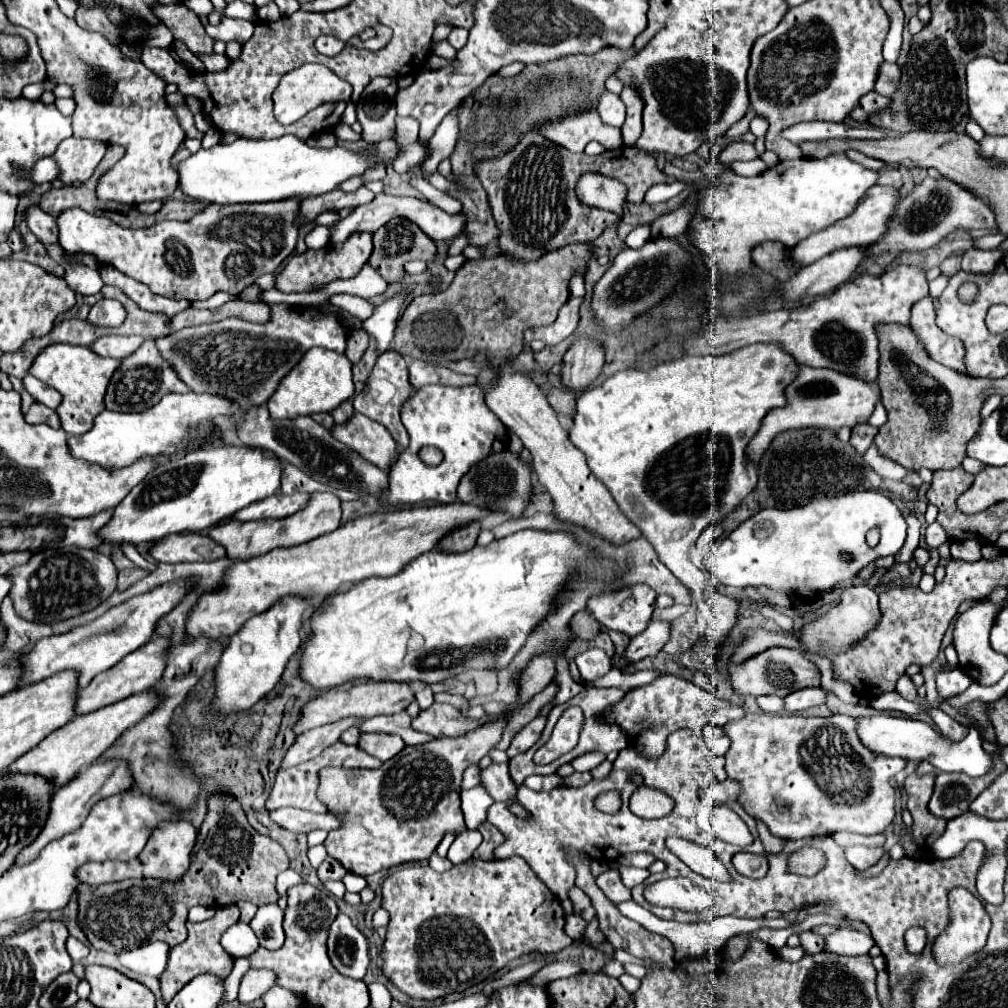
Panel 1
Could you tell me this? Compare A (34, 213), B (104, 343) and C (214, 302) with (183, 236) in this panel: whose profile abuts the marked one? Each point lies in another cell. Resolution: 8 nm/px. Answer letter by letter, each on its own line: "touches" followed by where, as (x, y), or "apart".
A: touches (56, 229)
B: apart
C: touches (214, 293)

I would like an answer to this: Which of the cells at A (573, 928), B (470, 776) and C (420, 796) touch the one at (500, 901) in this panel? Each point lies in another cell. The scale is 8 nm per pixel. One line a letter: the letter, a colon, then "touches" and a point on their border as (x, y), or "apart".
A: touches (566, 931)
B: apart
C: touches (413, 862)

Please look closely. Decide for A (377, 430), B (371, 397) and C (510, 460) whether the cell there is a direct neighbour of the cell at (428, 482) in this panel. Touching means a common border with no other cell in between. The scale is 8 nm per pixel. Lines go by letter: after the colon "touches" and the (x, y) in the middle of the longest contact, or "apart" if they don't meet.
A: touches (395, 460)
B: touches (402, 421)
C: touches (471, 466)

